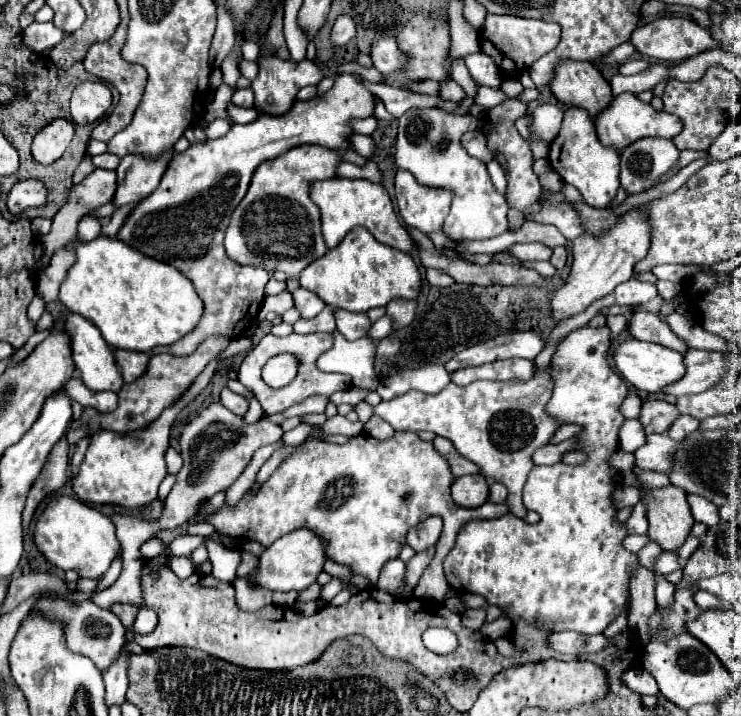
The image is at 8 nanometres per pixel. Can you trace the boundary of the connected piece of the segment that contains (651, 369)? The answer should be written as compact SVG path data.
M638 339L624 341L614 353L614 363L616 363L618 371L622 373L622 377L632 387L636 387L640 391L646 391L646 393L660 393L664 387L676 383L686 373L686 365L684 365L684 355L682 353L672 351L668 347L662 347L662 345L656 345L656 343L638 341Z

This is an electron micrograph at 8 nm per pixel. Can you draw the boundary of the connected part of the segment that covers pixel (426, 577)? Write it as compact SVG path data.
M396 431L390 439L384 441L374 439L368 433L360 433L356 437L350 437L350 441L344 445L306 439L300 447L294 449L292 455L288 455L278 465L278 469L270 475L270 479L260 487L258 493L246 493L236 507L224 505L216 515L210 517L210 523L218 529L218 533L230 535L234 539L252 539L262 543L264 547L270 547L284 533L292 533L296 529L306 527L324 541L326 559L346 565L352 573L376 583L384 563L396 559L402 547L406 545L406 533L412 527L416 527L422 519L438 515L444 521L442 539L436 545L436 557L428 565L420 583L414 587L414 597L442 601L448 591L448 583L442 573L442 557L446 557L452 549L458 529L470 519L494 519L510 513L508 503L486 503L486 507L478 509L464 509L458 505L454 507L454 499L450 497L452 483L454 475L446 457L442 457L434 449L432 441L422 441L418 433L412 431Z

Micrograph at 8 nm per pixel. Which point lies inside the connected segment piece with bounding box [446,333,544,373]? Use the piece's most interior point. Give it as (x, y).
(527, 346)

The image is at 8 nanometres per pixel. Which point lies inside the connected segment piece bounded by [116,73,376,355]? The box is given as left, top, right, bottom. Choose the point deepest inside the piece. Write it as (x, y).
(182, 223)

